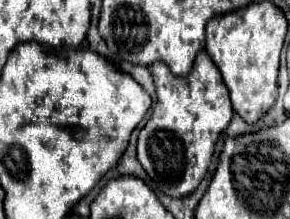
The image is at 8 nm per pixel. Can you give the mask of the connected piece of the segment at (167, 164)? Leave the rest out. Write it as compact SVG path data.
M205 51L197 55L193 71L185 77L173 75L163 61L153 63L151 71L157 87L157 105L151 113L151 119L139 133L137 159L165 195L187 197L205 177L219 135L231 123L233 109L229 91L217 65Z

